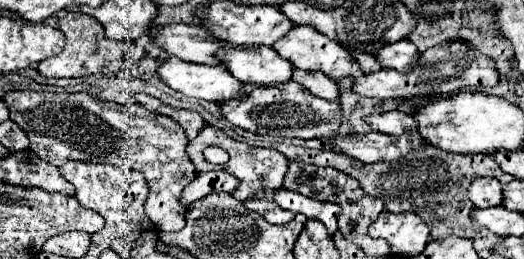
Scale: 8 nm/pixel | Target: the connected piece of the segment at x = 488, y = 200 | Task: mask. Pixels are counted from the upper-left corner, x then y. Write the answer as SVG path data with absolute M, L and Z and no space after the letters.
M477 178L469 186L469 198L477 208L491 208L503 202L503 190L495 178Z

